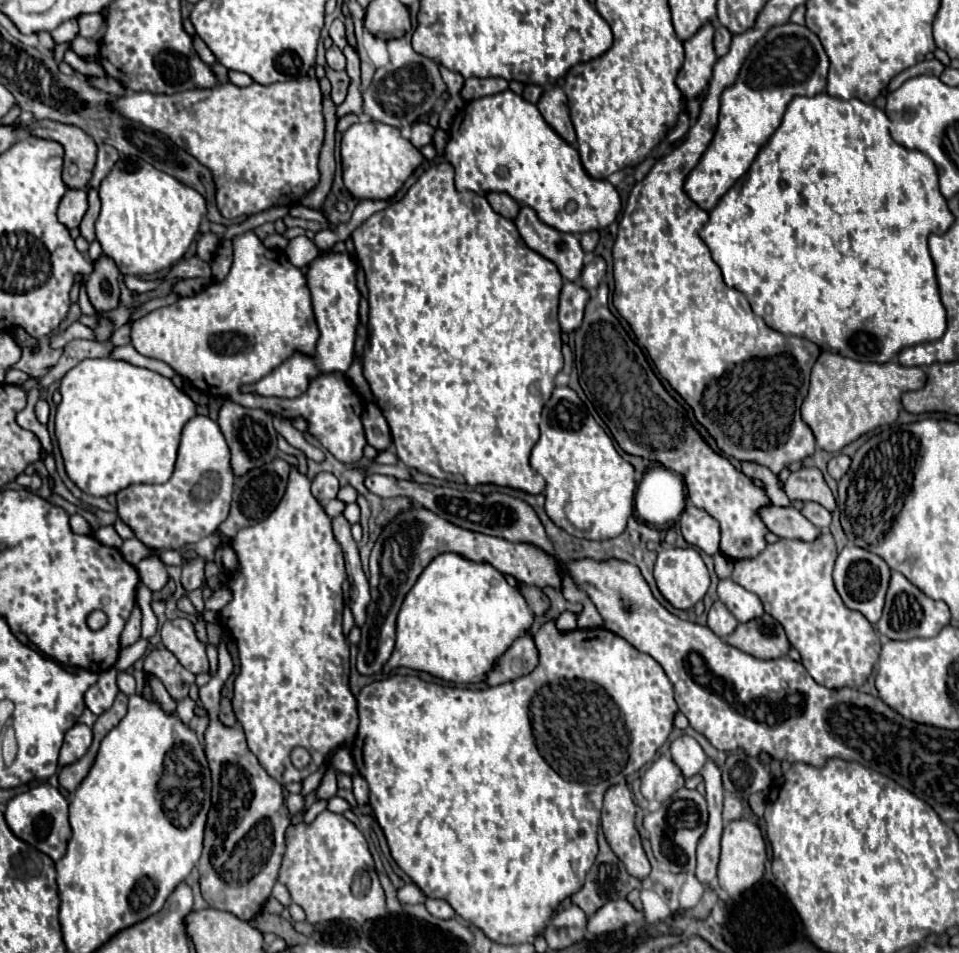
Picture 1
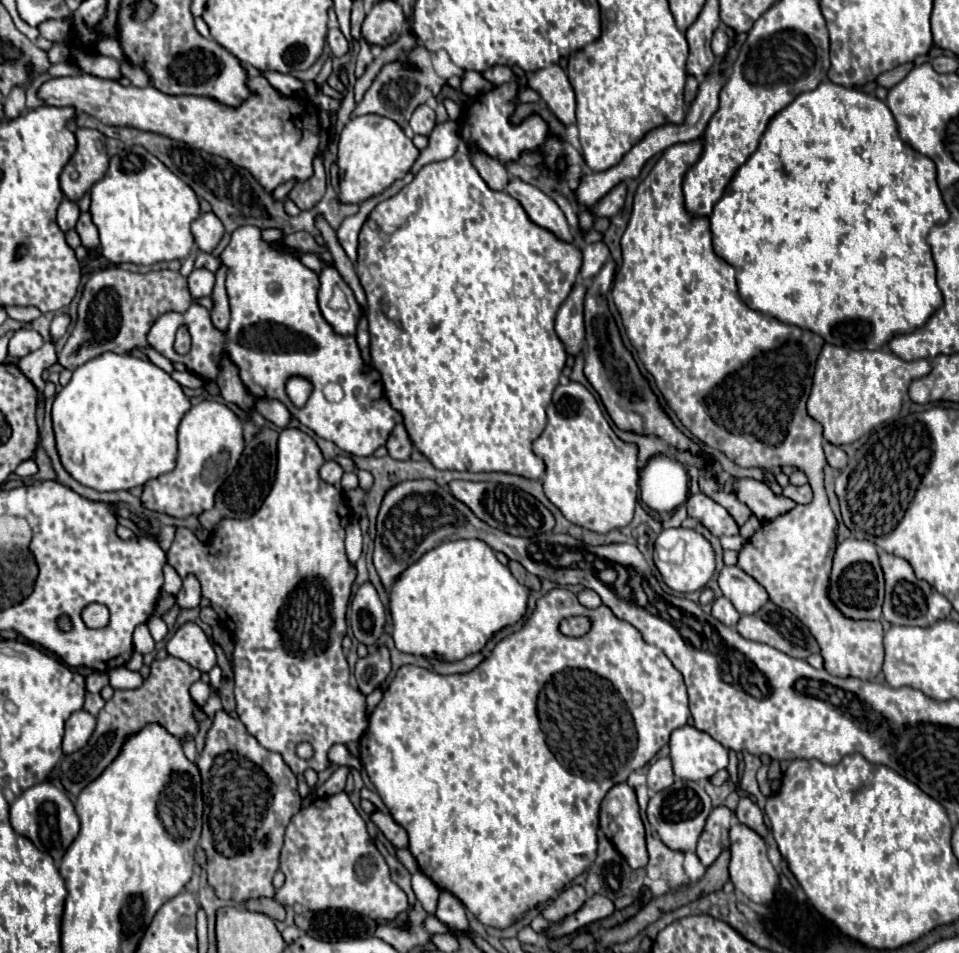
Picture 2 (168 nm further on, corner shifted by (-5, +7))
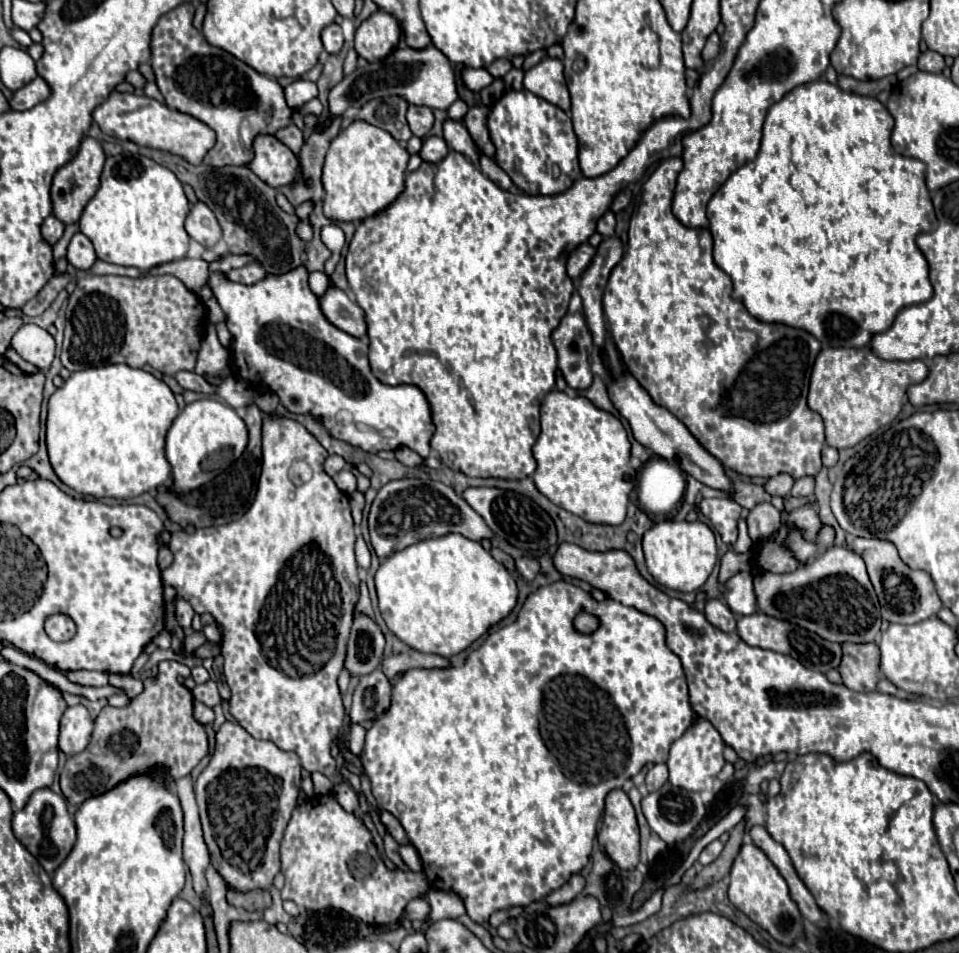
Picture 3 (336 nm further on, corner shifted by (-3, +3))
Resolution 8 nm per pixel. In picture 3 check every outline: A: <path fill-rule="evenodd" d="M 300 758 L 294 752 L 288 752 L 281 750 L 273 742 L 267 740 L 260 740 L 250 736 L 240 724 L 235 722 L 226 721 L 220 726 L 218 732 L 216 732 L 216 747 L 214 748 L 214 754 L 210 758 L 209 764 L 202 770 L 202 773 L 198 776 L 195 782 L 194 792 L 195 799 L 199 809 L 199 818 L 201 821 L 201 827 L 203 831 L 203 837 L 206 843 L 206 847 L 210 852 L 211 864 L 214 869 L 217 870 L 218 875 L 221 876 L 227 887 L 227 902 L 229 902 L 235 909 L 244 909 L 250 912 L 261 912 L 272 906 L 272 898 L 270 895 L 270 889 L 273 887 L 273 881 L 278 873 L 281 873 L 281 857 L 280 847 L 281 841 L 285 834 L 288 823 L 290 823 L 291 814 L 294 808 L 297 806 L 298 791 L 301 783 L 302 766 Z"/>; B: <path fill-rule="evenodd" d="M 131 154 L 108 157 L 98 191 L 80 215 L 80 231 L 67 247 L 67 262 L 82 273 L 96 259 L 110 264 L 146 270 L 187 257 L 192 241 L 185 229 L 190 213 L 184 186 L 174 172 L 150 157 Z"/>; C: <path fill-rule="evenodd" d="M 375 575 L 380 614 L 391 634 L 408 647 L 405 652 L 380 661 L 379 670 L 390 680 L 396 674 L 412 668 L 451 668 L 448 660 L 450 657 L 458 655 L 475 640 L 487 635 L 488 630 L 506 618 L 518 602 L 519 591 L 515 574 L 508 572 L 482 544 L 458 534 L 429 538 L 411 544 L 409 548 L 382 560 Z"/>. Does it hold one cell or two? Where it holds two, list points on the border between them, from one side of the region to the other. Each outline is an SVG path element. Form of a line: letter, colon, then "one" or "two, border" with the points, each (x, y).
A: two, border (227, 889), (231, 888), (236, 891), (245, 892), (261, 888), (268, 891)
B: two, border (80, 231), (93, 246), (97, 258)
C: two, border (408, 648), (437, 653), (448, 658)

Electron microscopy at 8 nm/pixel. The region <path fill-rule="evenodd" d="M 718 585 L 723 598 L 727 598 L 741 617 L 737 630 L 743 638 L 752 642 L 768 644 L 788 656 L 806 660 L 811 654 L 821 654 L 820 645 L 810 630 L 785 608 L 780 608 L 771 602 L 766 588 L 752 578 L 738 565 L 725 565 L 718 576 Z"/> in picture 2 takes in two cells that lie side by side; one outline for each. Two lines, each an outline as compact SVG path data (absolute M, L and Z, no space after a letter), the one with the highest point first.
M725 565L717 581L723 598L727 598L740 615L758 612L769 600L766 588L738 565Z
M770 599L758 612L741 615L736 628L743 638L752 640L752 642L768 644L768 646L772 646L772 648L776 648L776 650L780 650L780 652L793 658L806 660L811 654L821 654L821 648L816 638L802 621L787 609L776 606Z

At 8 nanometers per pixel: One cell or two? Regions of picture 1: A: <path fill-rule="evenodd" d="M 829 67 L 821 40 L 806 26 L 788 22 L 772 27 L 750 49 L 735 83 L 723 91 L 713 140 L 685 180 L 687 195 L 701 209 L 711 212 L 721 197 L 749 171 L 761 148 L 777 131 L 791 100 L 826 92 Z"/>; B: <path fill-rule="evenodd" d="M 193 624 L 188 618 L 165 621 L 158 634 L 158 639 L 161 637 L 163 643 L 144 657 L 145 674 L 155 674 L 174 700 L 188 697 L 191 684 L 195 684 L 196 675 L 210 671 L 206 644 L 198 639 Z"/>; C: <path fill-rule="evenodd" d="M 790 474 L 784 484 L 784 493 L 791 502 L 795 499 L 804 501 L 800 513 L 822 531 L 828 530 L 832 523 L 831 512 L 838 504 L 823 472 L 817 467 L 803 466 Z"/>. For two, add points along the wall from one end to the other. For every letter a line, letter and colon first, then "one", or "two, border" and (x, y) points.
A: one
B: two, border (160, 646), (165, 647), (195, 676)
C: two, border (805, 502), (813, 500), (830, 512)

